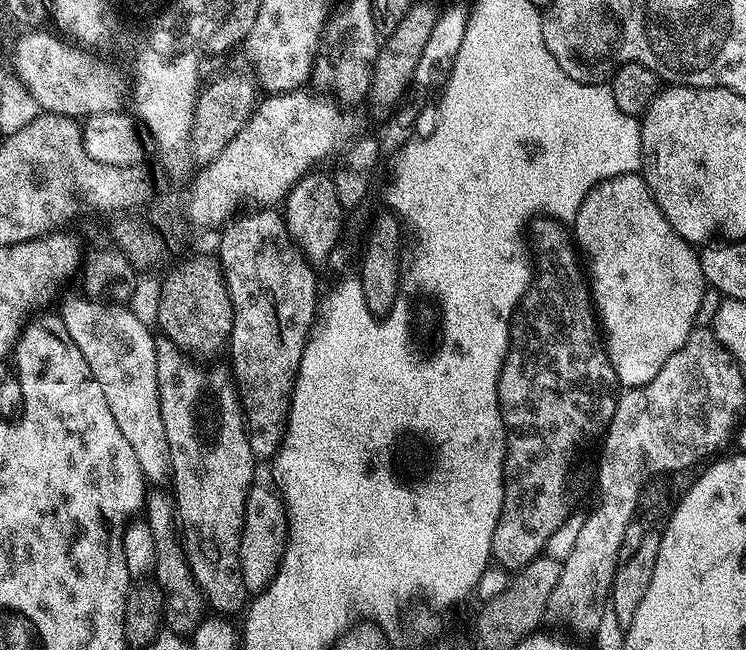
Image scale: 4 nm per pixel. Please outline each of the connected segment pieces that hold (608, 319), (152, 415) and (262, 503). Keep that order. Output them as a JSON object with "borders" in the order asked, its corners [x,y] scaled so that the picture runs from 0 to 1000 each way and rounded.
{"borders":[[[[851,265],[808,277],[806,283],[794,289],[791,298],[786,298],[786,305],[775,323],[769,349],[772,349],[772,357],[769,351],[769,374],[780,389],[780,400],[786,408],[786,429],[791,438],[796,478],[807,506],[810,532],[814,535],[818,551],[818,563],[823,563],[826,589],[836,600],[866,594],[866,588],[871,588],[871,582],[878,582],[882,577],[882,569],[887,569],[887,563],[893,563],[895,552],[909,538],[914,538],[914,532],[922,525],[928,506],[934,503],[933,485],[937,483],[938,472],[944,468],[944,449],[946,451],[946,432],[941,422],[934,383],[921,369],[916,369],[903,354],[903,348],[898,348],[898,342],[893,342],[893,329],[887,329],[882,311],[877,311],[877,298],[871,292],[871,286],[863,278],[862,269]]],[[[122,454],[115,455],[91,455],[86,462],[86,469],[78,474],[78,483],[86,495],[91,512],[105,532],[105,538],[110,538],[110,548],[115,551],[115,557],[121,563],[123,578],[131,588],[131,594],[137,594],[137,606],[142,606],[142,618],[147,618],[147,634],[153,637],[153,646],[158,649],[158,655],[164,660],[164,668],[169,672],[169,680],[174,680],[174,686],[180,692],[180,698],[185,698],[185,717],[190,717],[190,729],[194,740],[200,746],[218,746],[221,740],[231,731],[231,706],[228,705],[228,678],[223,675],[223,655],[217,655],[217,631],[214,629],[214,608],[212,606],[212,557],[209,555],[209,537],[212,534],[210,518],[204,518],[204,511],[170,474],[166,468],[143,468],[142,463],[134,462],[139,458],[125,458]]],[[[349,742],[339,743],[332,754],[327,780],[327,808],[322,817],[322,875],[334,912],[347,914],[373,883],[381,842],[386,832],[386,794],[381,788],[381,771],[369,749],[359,751]]]]}

